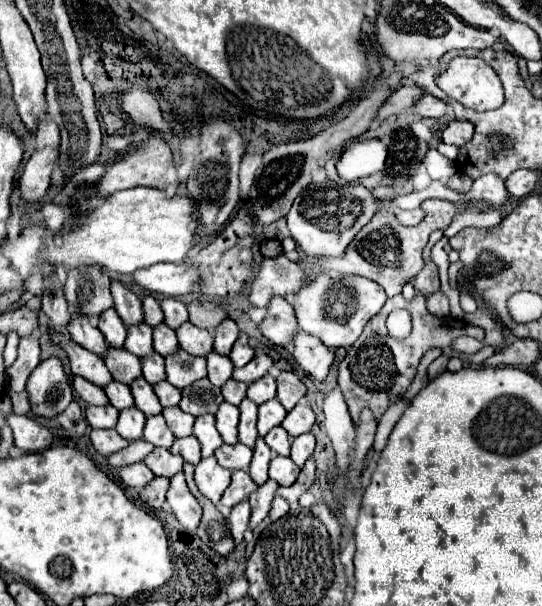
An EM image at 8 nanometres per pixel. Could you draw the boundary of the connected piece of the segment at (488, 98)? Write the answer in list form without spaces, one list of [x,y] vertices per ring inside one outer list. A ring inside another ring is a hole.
[[[453,58],[437,76],[437,86],[473,110],[493,110],[504,102],[504,90],[492,67],[481,58]]]

